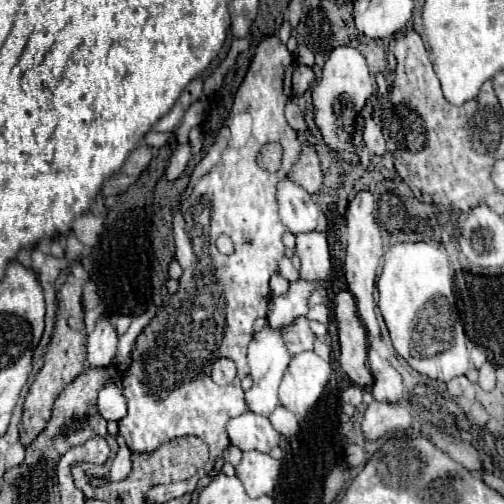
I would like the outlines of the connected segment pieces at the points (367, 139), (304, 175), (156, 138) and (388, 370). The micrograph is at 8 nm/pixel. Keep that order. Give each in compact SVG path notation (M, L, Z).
M371 118L365 120L363 142L365 142L365 146L367 146L369 152L373 152L373 154L385 154L385 138L383 138L383 132L381 132L381 128Z
M309 142L305 144L299 160L293 164L291 176L309 194L315 194L315 192L321 190L321 186L323 186L323 172L321 172L319 158L317 158L315 150L309 146Z
M147 132L145 136L143 136L143 140L145 140L145 144L149 146L149 148L161 148L167 140L169 140L169 134L159 134L159 132Z
M369 350L369 366L375 376L373 398L377 402L401 402L403 400L401 374L375 350Z

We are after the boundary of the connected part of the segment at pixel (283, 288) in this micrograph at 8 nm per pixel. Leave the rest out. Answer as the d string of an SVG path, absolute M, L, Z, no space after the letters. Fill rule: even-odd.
M275 274L275 276L271 278L271 282L269 282L271 296L281 296L281 294L285 294L285 292L287 292L287 286L289 286L289 282L287 282L283 276Z

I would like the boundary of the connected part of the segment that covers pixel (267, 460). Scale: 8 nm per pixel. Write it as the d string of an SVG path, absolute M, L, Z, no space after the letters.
M243 452L241 462L235 466L237 478L243 482L251 498L273 494L279 480L281 462L263 452Z

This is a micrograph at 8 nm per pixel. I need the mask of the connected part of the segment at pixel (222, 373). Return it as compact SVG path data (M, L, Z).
M219 358L213 362L213 380L219 384L227 384L235 380L235 362L229 358Z

